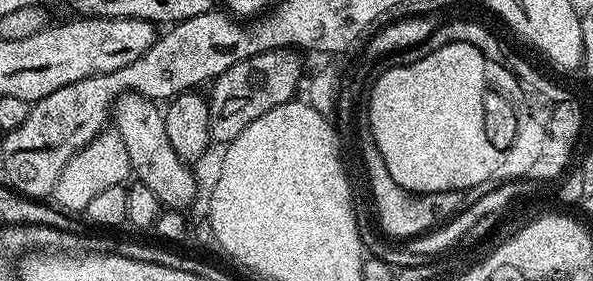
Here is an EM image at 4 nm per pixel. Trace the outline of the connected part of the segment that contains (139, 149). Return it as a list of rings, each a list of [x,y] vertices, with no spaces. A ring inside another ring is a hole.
[[[123,93],[116,99],[110,114],[114,119],[114,128],[122,136],[126,144],[126,152],[130,156],[131,173],[154,196],[158,196],[161,207],[169,210],[183,211],[196,198],[196,178],[192,175],[193,167],[183,162],[174,152],[170,144],[170,136],[166,136],[164,110],[153,99],[141,94]]]

